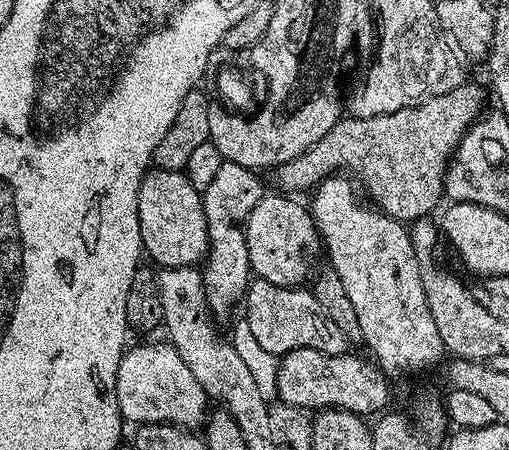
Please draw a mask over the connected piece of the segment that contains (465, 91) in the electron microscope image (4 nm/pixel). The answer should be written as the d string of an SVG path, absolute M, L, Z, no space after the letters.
M467 80L462 85L452 88L452 92L444 96L429 98L427 102L421 102L419 106L400 108L400 112L388 112L367 118L343 116L305 154L277 167L277 189L298 196L301 195L301 190L313 191L326 178L337 175L339 172L349 172L361 183L364 190L364 185L366 185L365 193L369 201L377 209L383 210L389 218L395 218L397 222L403 224L413 224L419 218L433 215L432 212L437 208L438 201L443 201L444 198L446 168L450 165L462 137L483 113L482 105L486 102L486 94L488 98L487 87L483 86L477 86L473 80Z

